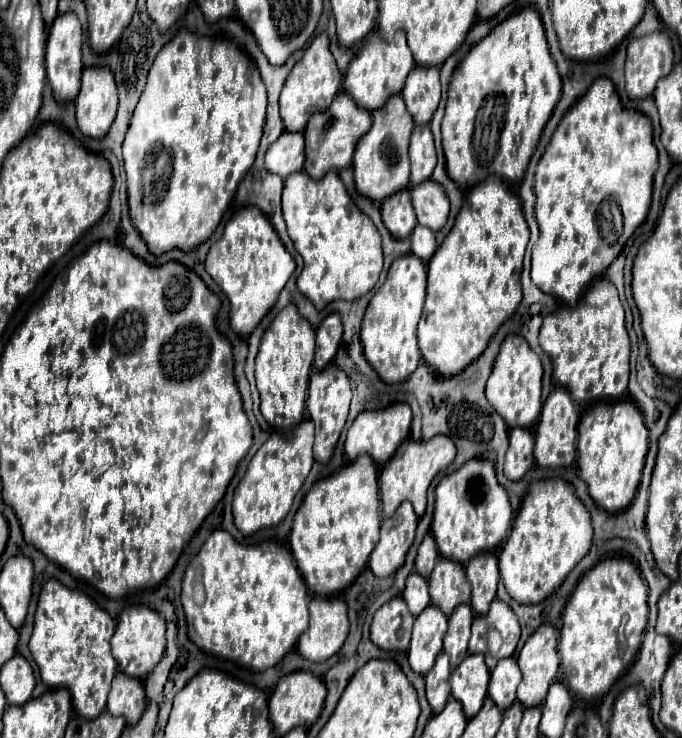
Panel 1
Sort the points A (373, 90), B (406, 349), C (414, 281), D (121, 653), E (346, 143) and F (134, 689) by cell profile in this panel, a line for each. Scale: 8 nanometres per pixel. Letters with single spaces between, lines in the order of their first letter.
A
B C
D
E
F

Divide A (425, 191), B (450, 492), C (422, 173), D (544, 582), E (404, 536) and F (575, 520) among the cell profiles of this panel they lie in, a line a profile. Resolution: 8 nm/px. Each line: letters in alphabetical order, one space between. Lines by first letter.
A
B
C
D F
E

